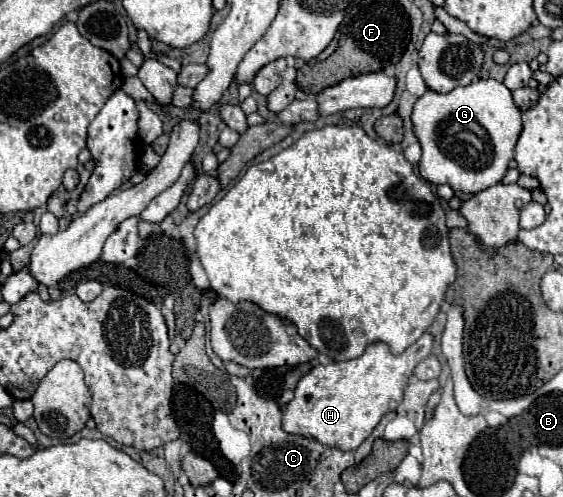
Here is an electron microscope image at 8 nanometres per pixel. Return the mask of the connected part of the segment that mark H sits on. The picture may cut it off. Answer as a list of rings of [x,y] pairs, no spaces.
[[[425,332],[399,356],[391,354],[387,344],[375,342],[367,346],[359,358],[313,366],[311,372],[299,380],[293,398],[283,406],[283,430],[287,434],[315,438],[319,444],[345,452],[357,450],[381,418],[401,404],[407,380],[411,378],[413,368],[431,354],[431,344],[433,338]]]

